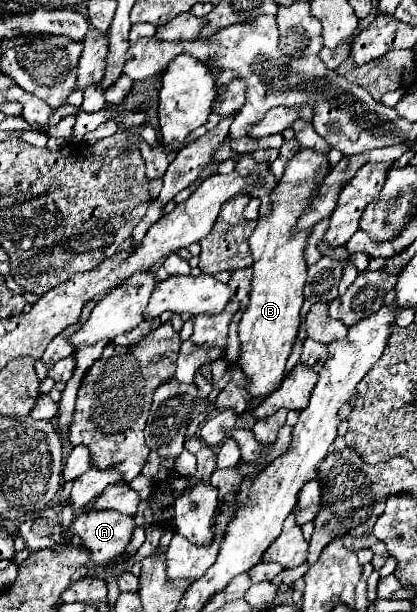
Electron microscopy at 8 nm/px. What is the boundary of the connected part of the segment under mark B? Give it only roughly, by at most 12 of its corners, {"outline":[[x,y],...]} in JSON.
{"outline":[[298,150],[248,240],[238,366],[250,402],[284,380],[310,234],[292,234],[326,154]]}

